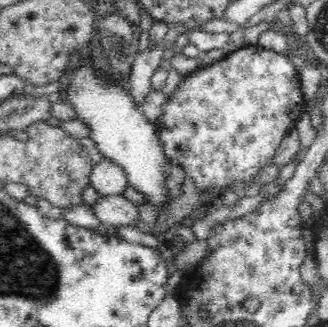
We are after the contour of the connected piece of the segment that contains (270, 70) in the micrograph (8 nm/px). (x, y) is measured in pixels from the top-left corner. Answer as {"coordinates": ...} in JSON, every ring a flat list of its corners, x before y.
{"coordinates":[[249,45,235,53,229,53,229,55,222,57,217,63,213,63,213,65,201,66,195,69,195,71,191,71,188,75,183,76,183,83,181,83,179,91,173,93,173,97,169,101,165,99,162,105,163,113,158,118,155,126,164,154,171,160,171,163,181,167,185,175,193,180,201,193,206,195,206,193,213,192,219,195,227,188,239,191,238,184,248,187,252,183,252,179,259,175,263,167,272,165,273,156,279,144,285,135,290,132,290,129,295,127,301,115,304,115,305,106,303,92,301,91,300,72,297,66,291,62,289,55,275,53,275,51,265,49,261,45]]}

